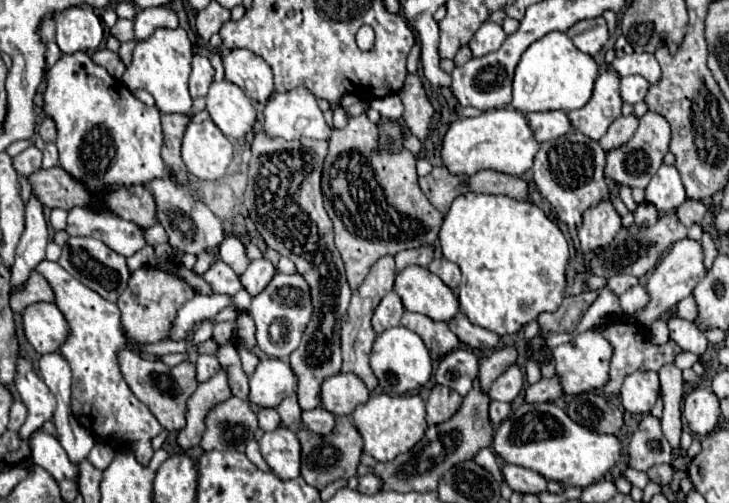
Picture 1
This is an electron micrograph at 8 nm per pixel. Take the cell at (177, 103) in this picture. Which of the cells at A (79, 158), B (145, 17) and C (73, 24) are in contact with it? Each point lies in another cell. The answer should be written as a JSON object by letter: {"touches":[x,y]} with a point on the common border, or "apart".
{"A":{"touches":[125,86]},"B":{"touches":[155,31]},"C":"apart"}

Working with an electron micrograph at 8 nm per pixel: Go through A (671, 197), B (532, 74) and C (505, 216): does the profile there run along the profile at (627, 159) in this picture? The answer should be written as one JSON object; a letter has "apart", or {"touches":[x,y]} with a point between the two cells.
{"A":{"touches":[652,176]},"B":"apart","C":"apart"}

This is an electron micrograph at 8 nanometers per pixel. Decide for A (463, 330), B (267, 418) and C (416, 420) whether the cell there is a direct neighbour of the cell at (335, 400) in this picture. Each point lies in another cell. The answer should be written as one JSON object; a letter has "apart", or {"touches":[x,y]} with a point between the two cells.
{"A":"apart","B":"apart","C":{"touches":[360,404]}}

